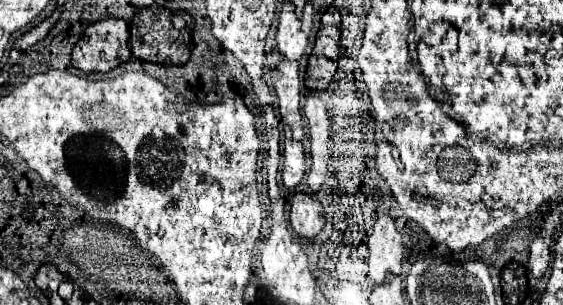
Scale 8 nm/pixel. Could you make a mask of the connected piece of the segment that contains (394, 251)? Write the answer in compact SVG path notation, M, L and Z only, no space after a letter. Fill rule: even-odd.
M372 212L372 224L368 230L368 272L374 284L382 284L388 274L398 276L402 270L402 235L396 230L394 220L384 212Z

